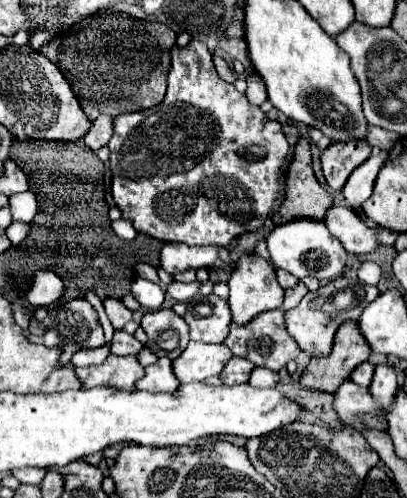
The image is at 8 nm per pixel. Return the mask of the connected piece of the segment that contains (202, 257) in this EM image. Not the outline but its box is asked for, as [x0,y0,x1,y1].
[160,243,218,275]

